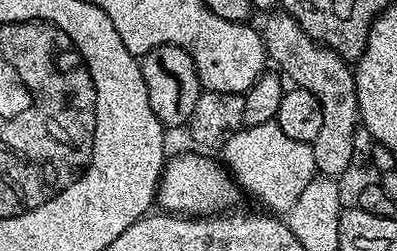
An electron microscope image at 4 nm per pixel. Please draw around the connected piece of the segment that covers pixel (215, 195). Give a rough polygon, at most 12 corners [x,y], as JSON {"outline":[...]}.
{"outline":[[209,153],[166,162],[156,206],[170,215],[228,212],[243,196]]}

